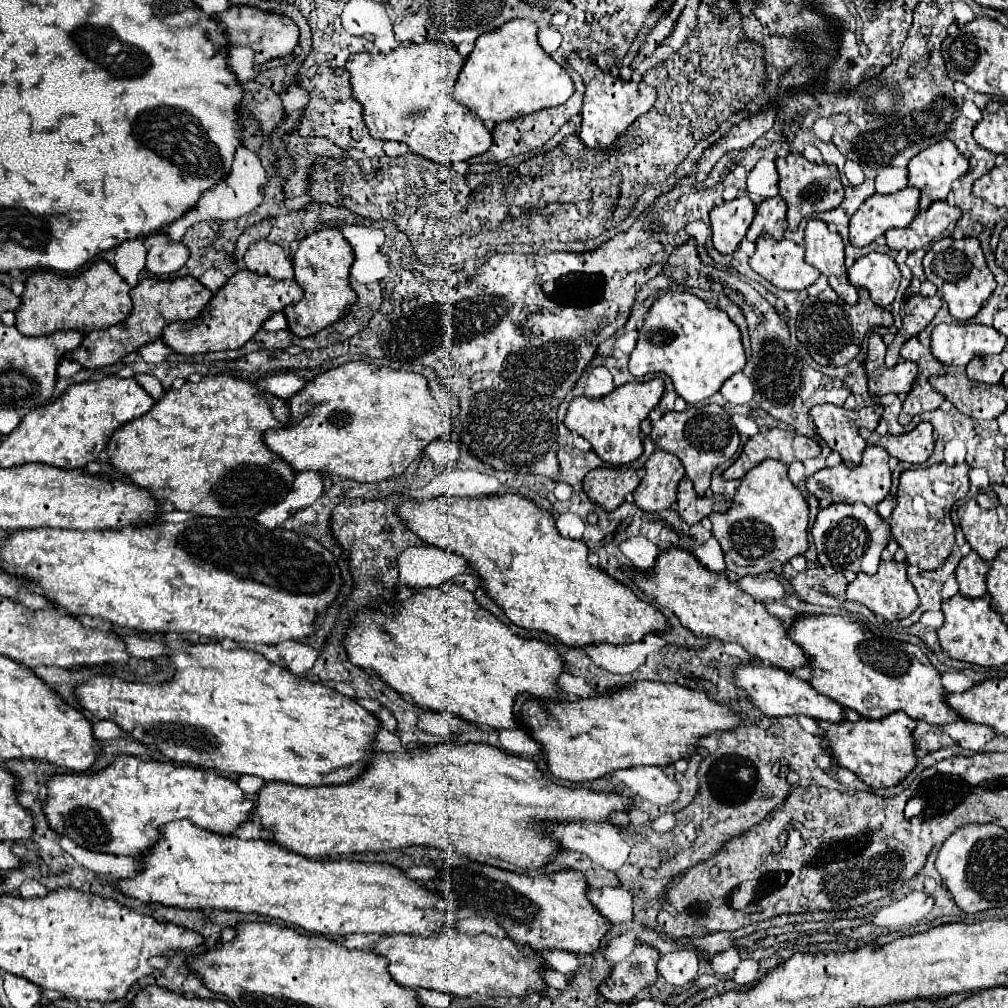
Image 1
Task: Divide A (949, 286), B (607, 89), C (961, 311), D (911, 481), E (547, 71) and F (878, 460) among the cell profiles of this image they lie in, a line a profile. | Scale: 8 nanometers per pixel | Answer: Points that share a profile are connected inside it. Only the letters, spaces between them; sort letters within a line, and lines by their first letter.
A C
B
D
E
F

